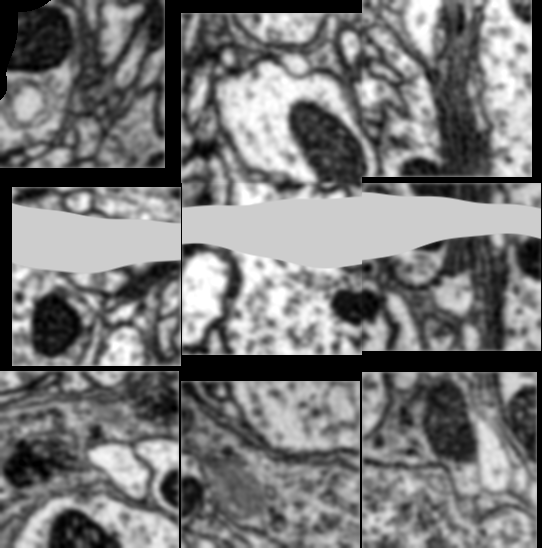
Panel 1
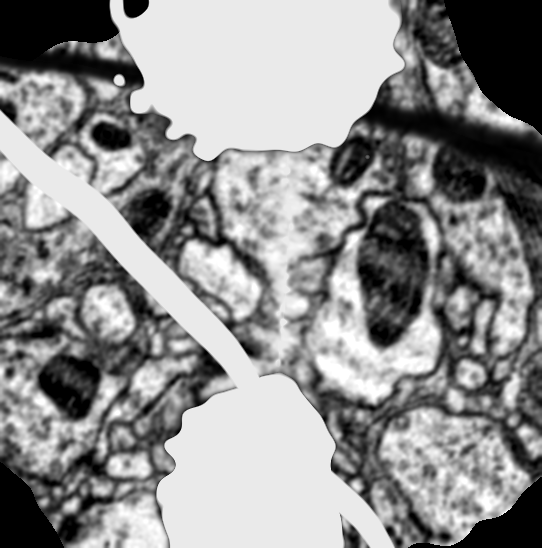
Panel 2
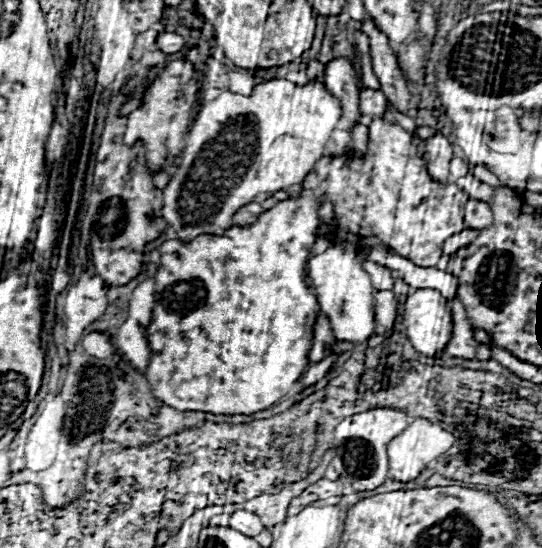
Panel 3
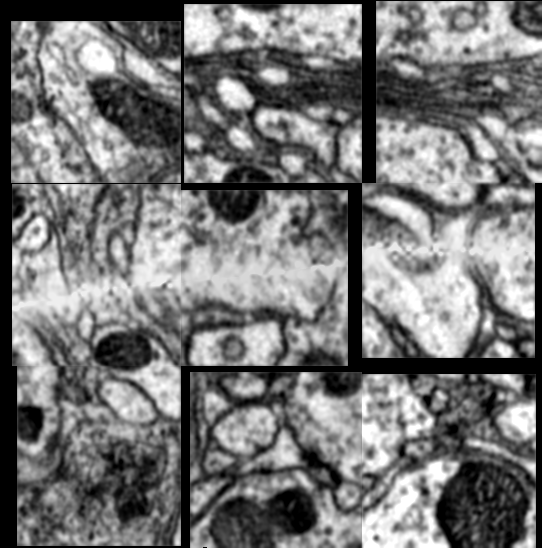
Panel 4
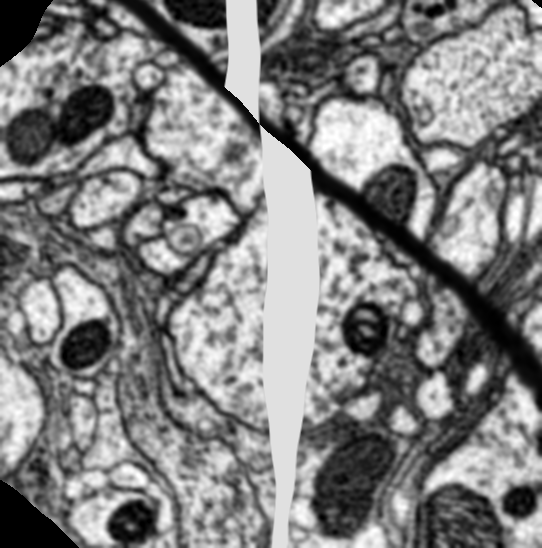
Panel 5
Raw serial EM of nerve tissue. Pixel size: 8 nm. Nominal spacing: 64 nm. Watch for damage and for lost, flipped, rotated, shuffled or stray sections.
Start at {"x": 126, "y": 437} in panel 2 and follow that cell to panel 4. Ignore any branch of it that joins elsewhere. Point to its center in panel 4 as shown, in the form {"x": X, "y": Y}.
{"x": 348, "y": 496}

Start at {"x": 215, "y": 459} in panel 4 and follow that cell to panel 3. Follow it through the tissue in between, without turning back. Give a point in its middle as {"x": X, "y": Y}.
{"x": 464, "y": 346}

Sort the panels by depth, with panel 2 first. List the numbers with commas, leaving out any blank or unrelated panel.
2, 1, 3, 5, 4

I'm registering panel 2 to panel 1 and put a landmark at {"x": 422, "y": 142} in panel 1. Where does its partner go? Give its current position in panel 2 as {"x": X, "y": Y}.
{"x": 484, "y": 211}

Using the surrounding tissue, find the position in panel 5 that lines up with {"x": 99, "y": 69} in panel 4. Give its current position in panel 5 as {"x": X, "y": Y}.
{"x": 353, "y": 544}

